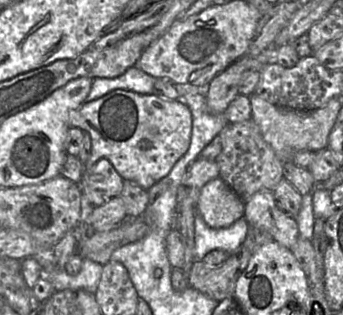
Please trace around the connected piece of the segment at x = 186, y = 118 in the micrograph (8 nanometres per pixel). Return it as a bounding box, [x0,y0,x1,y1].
[69,89,192,190]

